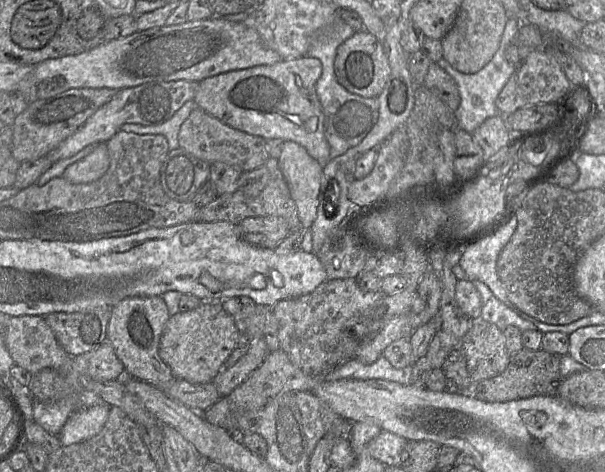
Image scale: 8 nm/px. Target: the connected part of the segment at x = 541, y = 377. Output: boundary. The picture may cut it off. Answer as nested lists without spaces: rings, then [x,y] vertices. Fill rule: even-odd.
[[[521,349],[510,354],[509,364],[500,375],[472,383],[468,388],[469,395],[484,402],[509,402],[534,396],[558,396],[563,381],[560,372],[560,357],[545,350]]]

